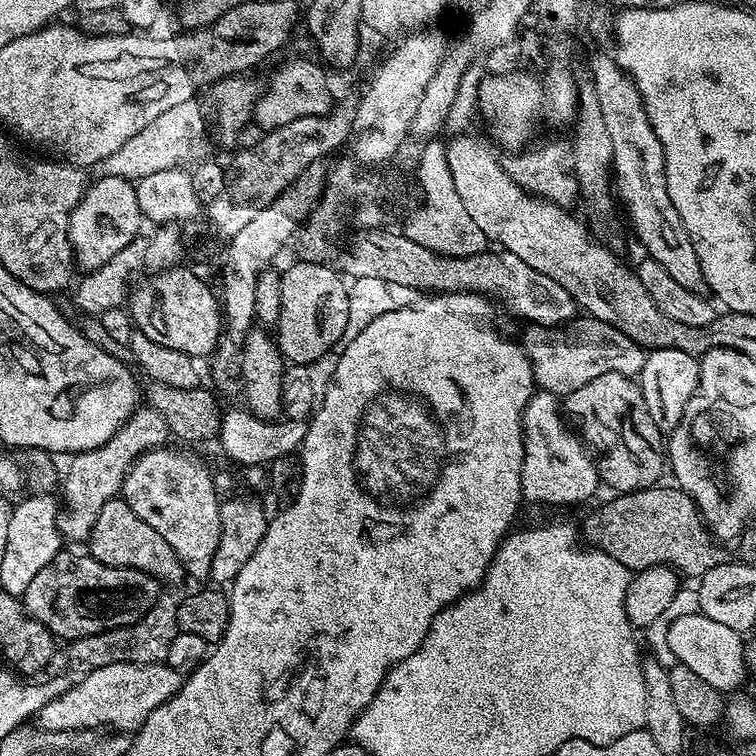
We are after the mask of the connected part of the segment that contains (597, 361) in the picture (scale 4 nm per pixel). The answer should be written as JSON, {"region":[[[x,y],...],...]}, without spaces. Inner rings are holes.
{"region":[[[590,315],[569,320],[567,324],[555,328],[525,328],[528,329],[524,332],[522,347],[532,367],[535,387],[541,392],[553,392],[558,398],[568,396],[578,390],[578,386],[586,386],[586,382],[594,382],[598,374],[613,372],[639,377],[644,365],[645,349],[639,348],[630,338],[626,338],[622,330]]]}

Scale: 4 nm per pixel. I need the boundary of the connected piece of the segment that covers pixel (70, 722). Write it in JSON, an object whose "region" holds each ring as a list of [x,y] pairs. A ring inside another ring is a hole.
{"region":[[[122,661],[98,666],[87,671],[72,689],[41,709],[39,727],[45,732],[115,730],[120,734],[132,734],[144,725],[151,712],[162,706],[162,702],[180,691],[181,683],[181,669],[171,668],[167,663],[131,664]]]}

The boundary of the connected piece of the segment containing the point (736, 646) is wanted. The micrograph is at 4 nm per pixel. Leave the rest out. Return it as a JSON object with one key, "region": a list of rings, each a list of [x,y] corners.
{"region":[[[701,611],[674,618],[668,624],[668,641],[677,664],[690,666],[694,674],[699,674],[719,692],[735,693],[735,688],[748,676],[745,637],[730,630],[730,626],[721,626],[719,622],[714,622],[714,618],[706,618]]]}

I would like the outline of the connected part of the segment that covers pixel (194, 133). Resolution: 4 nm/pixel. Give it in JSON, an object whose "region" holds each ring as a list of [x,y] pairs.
{"region":[[[193,98],[158,114],[158,118],[154,118],[150,126],[134,134],[130,142],[118,146],[114,154],[100,160],[99,175],[114,175],[135,182],[158,170],[179,168],[189,162],[199,161],[205,155],[204,139],[208,136],[208,116],[198,101],[199,99]]]}

